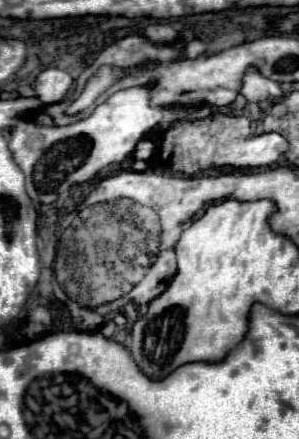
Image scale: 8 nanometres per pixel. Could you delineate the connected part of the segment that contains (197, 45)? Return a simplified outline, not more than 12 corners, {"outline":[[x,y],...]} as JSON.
{"outline":[[192,39],[186,43],[184,55],[196,59],[206,51],[206,41]]}

